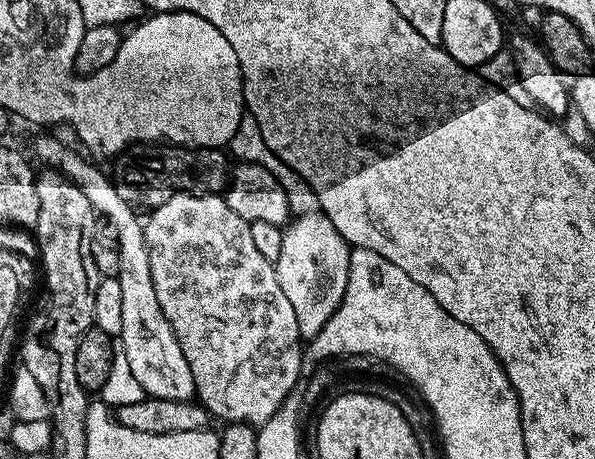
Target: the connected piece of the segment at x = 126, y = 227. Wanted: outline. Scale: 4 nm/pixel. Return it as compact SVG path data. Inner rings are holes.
M40 137L36 141L36 153L48 164L45 166L63 173L80 188L82 195L86 195L86 199L90 199L97 214L101 218L108 217L107 224L117 235L117 241L120 244L118 247L119 262L121 263L119 278L122 283L122 331L118 335L118 343L122 347L126 347L126 359L130 362L130 367L134 371L135 377L138 378L138 383L142 383L145 394L150 397L178 399L179 401L193 400L196 397L194 375L190 375L190 363L186 363L186 355L182 355L182 347L162 311L162 303L158 303L158 294L154 291L154 279L150 275L150 251L146 247L141 218L136 218L139 217L137 210L128 205L126 199L122 199L122 195L118 195L116 182L112 180L111 176L107 172L103 173L94 162L87 161L83 157L83 155L85 156L83 152L80 154L75 153L72 149L67 149L56 137Z

